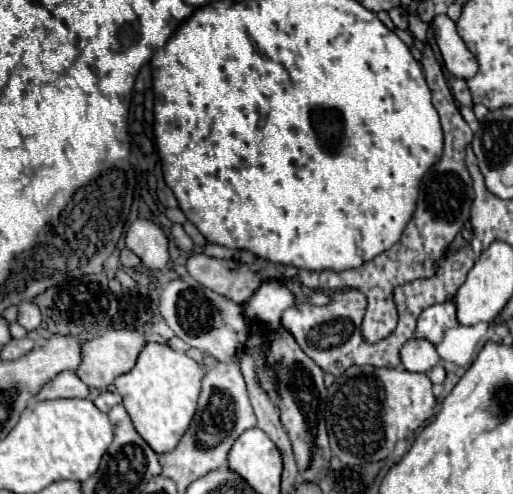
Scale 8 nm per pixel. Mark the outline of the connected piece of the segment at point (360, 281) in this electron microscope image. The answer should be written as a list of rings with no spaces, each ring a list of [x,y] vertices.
[[[424,44],[422,52],[422,68],[426,74],[426,82],[432,90],[432,104],[440,114],[440,124],[444,130],[444,152],[442,158],[432,166],[432,170],[424,176],[420,196],[416,200],[416,210],[410,218],[410,222],[404,228],[404,234],[398,244],[394,244],[390,250],[378,254],[376,258],[364,262],[360,268],[350,268],[344,272],[310,272],[304,276],[304,284],[320,290],[338,290],[338,288],[356,288],[368,298],[368,314],[374,314],[374,320],[364,320],[362,322],[362,334],[366,342],[378,342],[386,338],[398,322],[396,306],[394,306],[394,296],[392,288],[402,286],[406,282],[412,282],[416,278],[430,278],[442,254],[446,252],[448,244],[454,240],[454,236],[460,232],[464,226],[464,218],[470,218],[470,204],[474,202],[474,188],[472,188],[472,178],[466,168],[464,156],[466,156],[466,146],[472,142],[472,130],[466,124],[466,120],[460,116],[460,110],[454,102],[454,96],[450,88],[446,86],[442,66],[432,50],[430,44]]]

